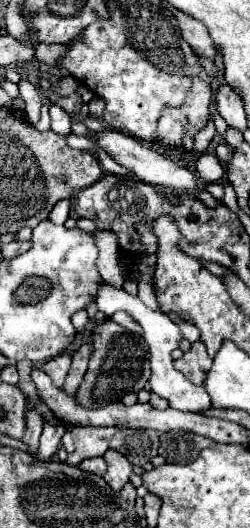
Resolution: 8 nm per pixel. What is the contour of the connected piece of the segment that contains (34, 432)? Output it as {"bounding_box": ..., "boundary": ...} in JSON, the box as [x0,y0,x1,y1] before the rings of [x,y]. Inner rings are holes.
{"bounding_box":[20,411,44,455],"boundary":[[[28,411],[26,413],[26,431],[20,441],[28,447],[28,453],[32,453],[32,455],[38,453],[38,439],[40,439],[42,427],[44,427],[42,417],[36,411]]]}

